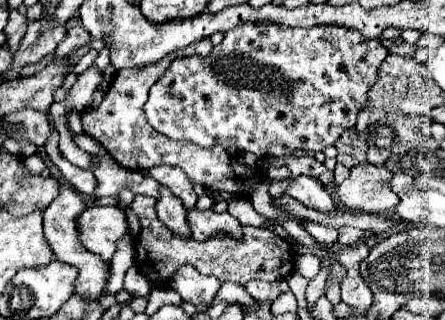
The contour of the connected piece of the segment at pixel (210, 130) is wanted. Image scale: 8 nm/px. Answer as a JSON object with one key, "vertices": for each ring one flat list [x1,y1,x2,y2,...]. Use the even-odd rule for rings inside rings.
{"vertices":[[241,24,229,34,225,34,223,42,213,48,213,52,207,58,189,56,189,58,177,58,171,62,171,66,165,70,165,74,151,86,149,100,147,100,147,120,149,124,165,134,171,140,189,140,197,146,211,148,215,144,221,144,223,148,235,146,245,152,253,152,257,156,289,156,295,148,323,152,327,146,335,144,337,138,357,124,357,114,365,110,365,102,369,100,369,90,377,82,377,72,383,60,387,58,389,50,383,46,381,40,365,40,359,32,351,28,341,26,315,26,315,28,283,28,273,24]]}

